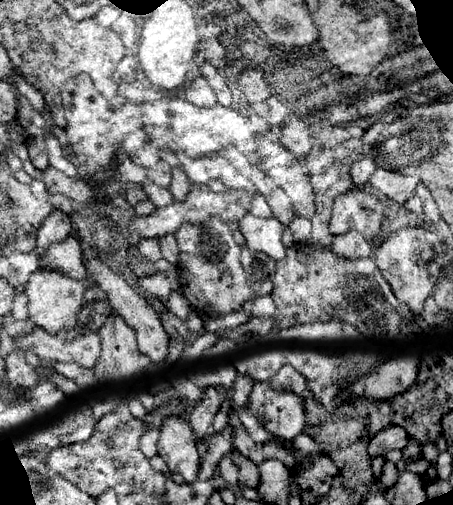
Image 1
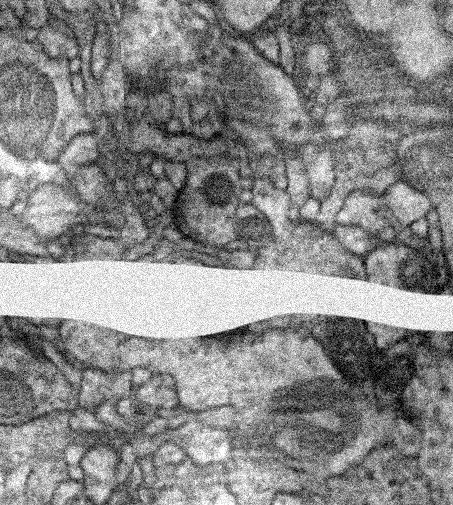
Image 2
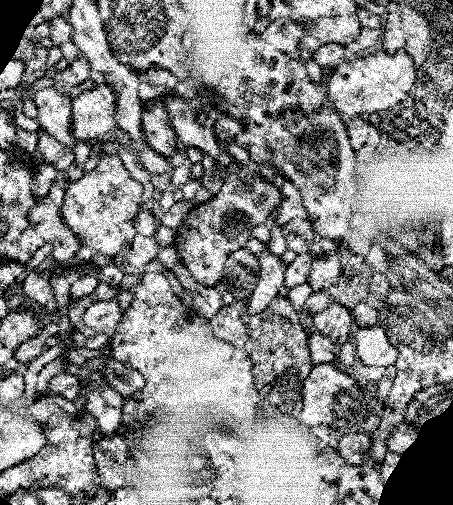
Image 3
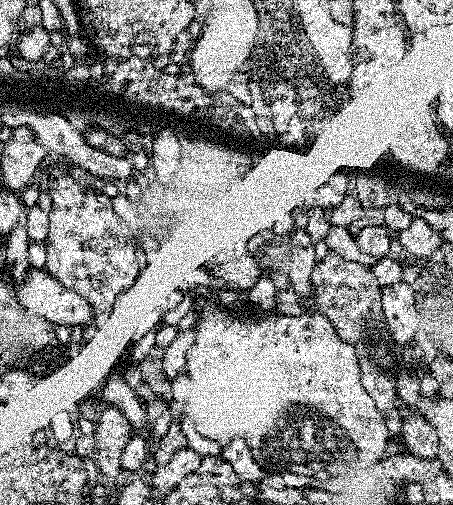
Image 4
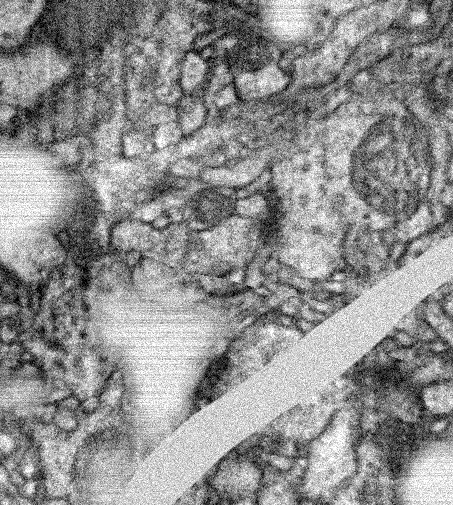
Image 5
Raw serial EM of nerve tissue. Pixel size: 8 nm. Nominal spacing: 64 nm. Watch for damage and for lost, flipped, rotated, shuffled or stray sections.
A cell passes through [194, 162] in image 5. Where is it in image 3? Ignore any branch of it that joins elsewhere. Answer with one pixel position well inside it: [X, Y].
[296, 274]

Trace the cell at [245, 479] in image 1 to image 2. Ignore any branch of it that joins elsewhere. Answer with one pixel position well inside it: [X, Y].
[147, 461]

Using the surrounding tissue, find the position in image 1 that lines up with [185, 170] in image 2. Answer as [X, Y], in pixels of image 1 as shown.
[172, 240]

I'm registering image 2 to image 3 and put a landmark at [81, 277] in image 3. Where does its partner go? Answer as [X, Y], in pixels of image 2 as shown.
[119, 397]

